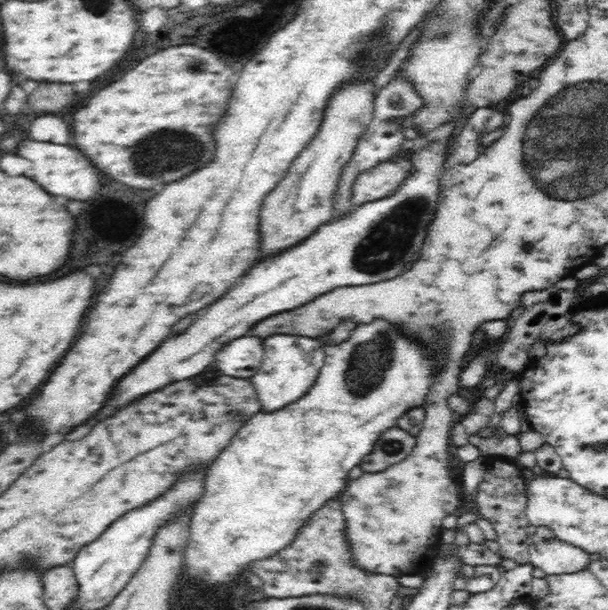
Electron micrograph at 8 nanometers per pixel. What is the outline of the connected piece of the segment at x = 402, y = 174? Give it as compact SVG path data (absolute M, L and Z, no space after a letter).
M387 161L362 172L351 190L351 202L357 206L393 194L408 176L408 167L399 168L399 161Z

